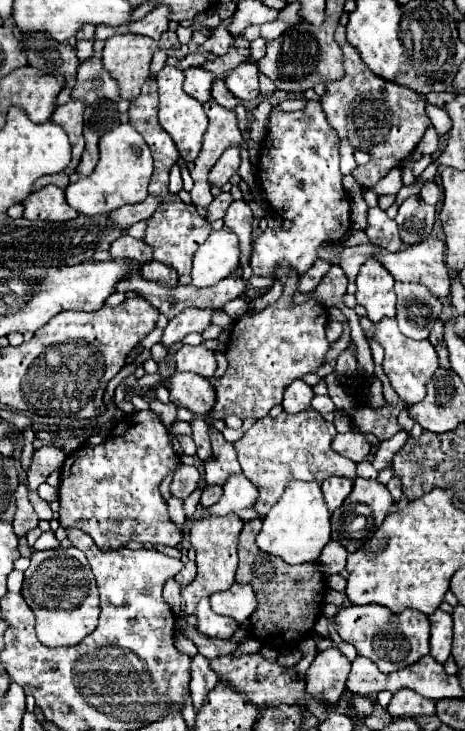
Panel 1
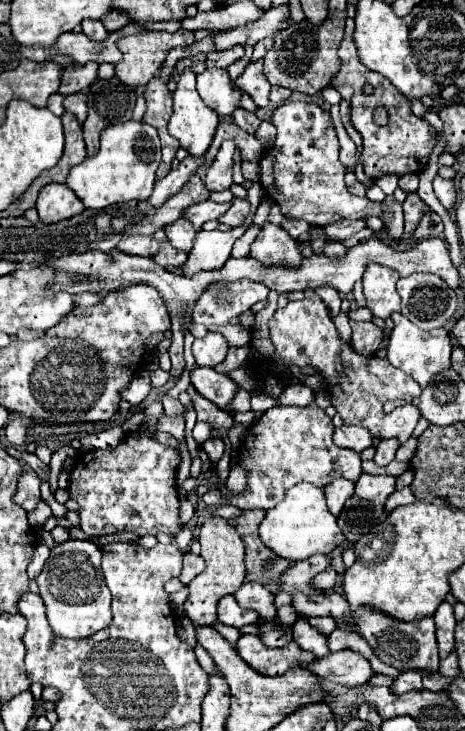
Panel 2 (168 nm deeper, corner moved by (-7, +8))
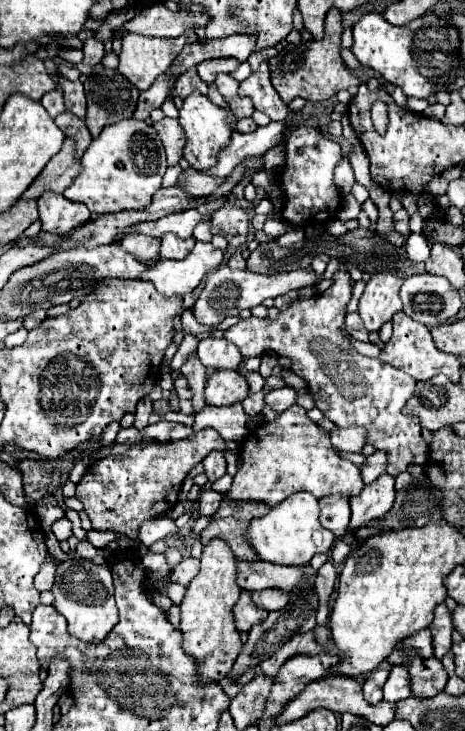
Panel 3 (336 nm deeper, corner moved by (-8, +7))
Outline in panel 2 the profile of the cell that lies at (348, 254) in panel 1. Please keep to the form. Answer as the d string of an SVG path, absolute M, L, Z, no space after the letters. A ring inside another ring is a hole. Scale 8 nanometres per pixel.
M327 242L325 246L323 246L323 254L327 256L327 258L343 258L345 254L347 254L347 246L343 244L343 242Z

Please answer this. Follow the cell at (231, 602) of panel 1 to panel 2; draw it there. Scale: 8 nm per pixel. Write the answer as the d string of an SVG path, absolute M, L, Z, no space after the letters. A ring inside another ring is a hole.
M243 582L241 588L233 596L241 608L255 610L265 620L275 620L275 616L277 616L277 610L273 606L275 596L265 586L257 584L257 582Z

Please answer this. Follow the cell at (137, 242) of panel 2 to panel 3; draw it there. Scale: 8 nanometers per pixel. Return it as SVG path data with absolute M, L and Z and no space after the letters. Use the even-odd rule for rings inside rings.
M128 235L122 239L122 249L126 249L128 253L132 253L136 259L142 261L150 261L158 257L160 251L160 239L148 237L148 235Z

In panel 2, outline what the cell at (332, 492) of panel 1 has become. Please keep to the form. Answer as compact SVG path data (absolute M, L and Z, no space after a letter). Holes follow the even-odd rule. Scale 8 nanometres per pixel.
M335 478L331 484L327 484L323 488L325 498L327 498L327 506L331 510L333 516L339 516L345 500L353 494L353 482L345 480L345 478Z

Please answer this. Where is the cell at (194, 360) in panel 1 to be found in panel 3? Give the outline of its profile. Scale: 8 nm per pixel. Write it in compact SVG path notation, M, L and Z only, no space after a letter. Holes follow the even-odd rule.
M214 337L202 339L198 343L198 357L204 367L212 369L238 369L242 363L242 353L234 343Z

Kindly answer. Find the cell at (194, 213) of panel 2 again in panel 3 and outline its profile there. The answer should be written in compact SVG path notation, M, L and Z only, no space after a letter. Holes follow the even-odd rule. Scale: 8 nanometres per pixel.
M186 209L186 211L180 211L180 213L172 213L168 217L162 217L158 221L132 225L132 229L128 229L126 235L142 233L142 235L150 235L150 237L162 237L164 233L174 233L174 235L178 235L182 239L188 239L188 237L192 237L194 227L202 219L204 217L196 209Z

